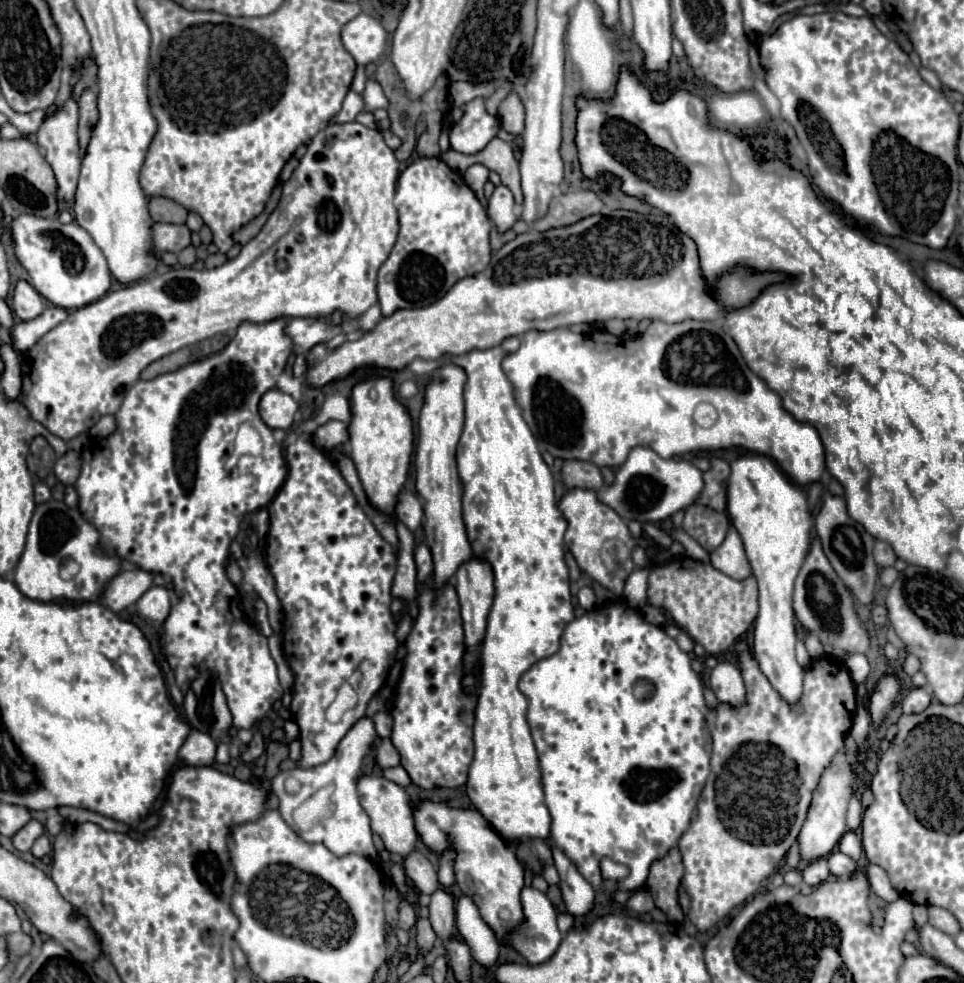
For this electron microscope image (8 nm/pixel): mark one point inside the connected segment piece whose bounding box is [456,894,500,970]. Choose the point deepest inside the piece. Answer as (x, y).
(473, 930)

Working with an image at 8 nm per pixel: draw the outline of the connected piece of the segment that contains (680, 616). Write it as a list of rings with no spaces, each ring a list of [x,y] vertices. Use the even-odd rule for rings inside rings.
[[[688,556],[676,558],[670,564],[652,566],[648,600],[652,606],[668,610],[676,624],[712,656],[726,652],[752,626],[758,614],[758,586],[754,576],[746,582],[738,582],[714,570],[710,564]]]

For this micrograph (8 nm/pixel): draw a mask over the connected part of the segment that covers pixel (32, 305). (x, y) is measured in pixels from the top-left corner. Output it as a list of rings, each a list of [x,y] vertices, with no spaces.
[[[20,280],[16,284],[10,308],[12,308],[14,316],[18,316],[20,320],[34,320],[36,316],[42,314],[44,300],[42,300],[42,296],[28,282]]]

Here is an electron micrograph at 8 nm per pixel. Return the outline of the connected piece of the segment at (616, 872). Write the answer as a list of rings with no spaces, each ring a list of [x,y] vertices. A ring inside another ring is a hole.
[[[602,860],[600,862],[600,870],[602,870],[602,878],[604,880],[620,882],[622,878],[628,876],[628,868],[624,864],[618,864],[618,862],[612,862],[612,860]]]

